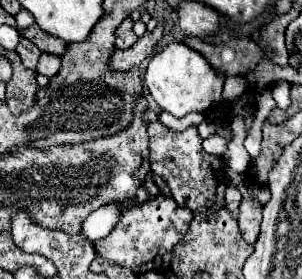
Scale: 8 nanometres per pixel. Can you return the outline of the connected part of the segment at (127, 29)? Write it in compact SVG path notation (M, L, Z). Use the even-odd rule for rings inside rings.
M126 17L126 19L122 21L122 25L116 29L116 47L118 47L118 49L128 49L128 47L132 47L136 41L138 41L138 37L136 37L134 31L132 31L132 19Z

